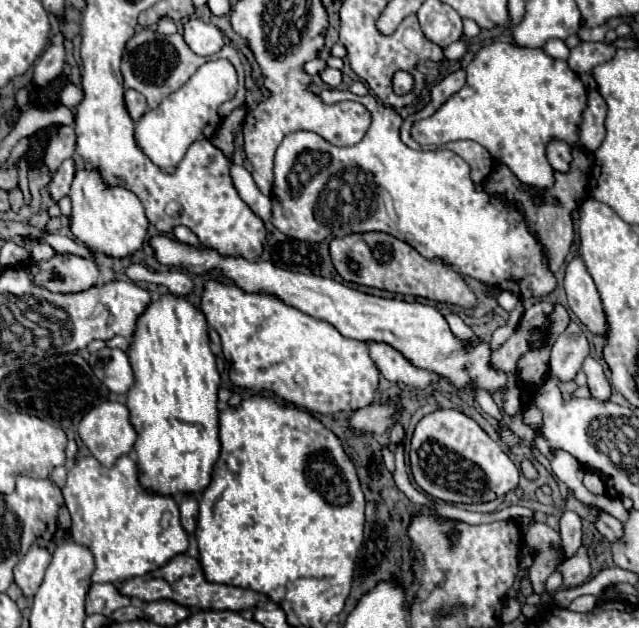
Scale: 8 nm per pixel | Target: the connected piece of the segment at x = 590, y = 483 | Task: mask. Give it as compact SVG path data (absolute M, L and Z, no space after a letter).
M585 472L585 478L583 478L583 486L593 492L593 494L605 494L605 482L601 478L599 472Z

